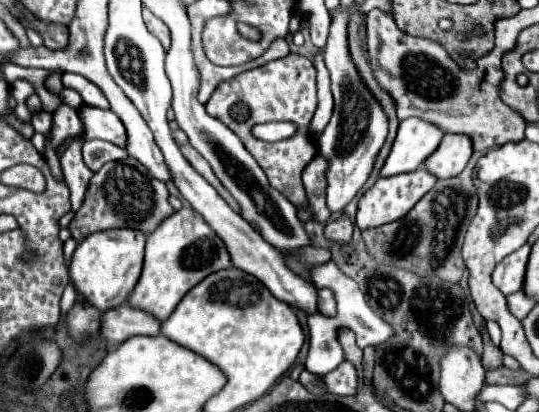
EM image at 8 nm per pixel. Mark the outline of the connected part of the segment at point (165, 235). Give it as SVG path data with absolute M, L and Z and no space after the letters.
M181 208L179 212L163 220L153 234L147 236L143 272L131 296L127 298L127 304L137 310L149 312L159 322L163 322L171 316L171 312L181 302L181 298L197 282L229 266L231 266L229 254L223 242L217 240L215 232L209 228L209 224L191 208Z

